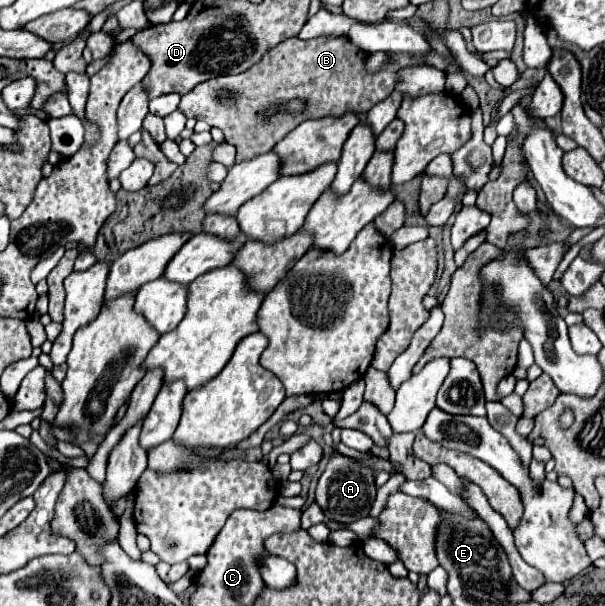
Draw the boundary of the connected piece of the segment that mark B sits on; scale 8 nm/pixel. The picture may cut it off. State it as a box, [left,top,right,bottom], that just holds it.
[179,36,423,162]

